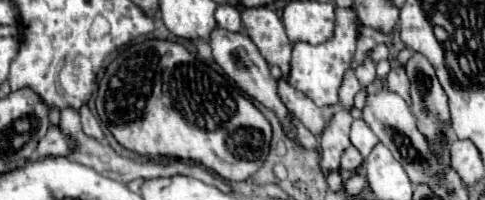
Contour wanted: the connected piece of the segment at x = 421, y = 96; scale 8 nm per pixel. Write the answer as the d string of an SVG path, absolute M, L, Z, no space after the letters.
M412 53L412 57L408 59L408 63L404 65L406 75L410 79L410 97L412 97L412 113L416 117L418 123L418 131L426 137L426 141L430 143L432 151L442 159L442 149L448 141L448 129L450 129L450 111L448 111L448 97L442 89L442 85L438 83L438 77L434 73L434 67L430 65L430 61L422 55L422 53Z

